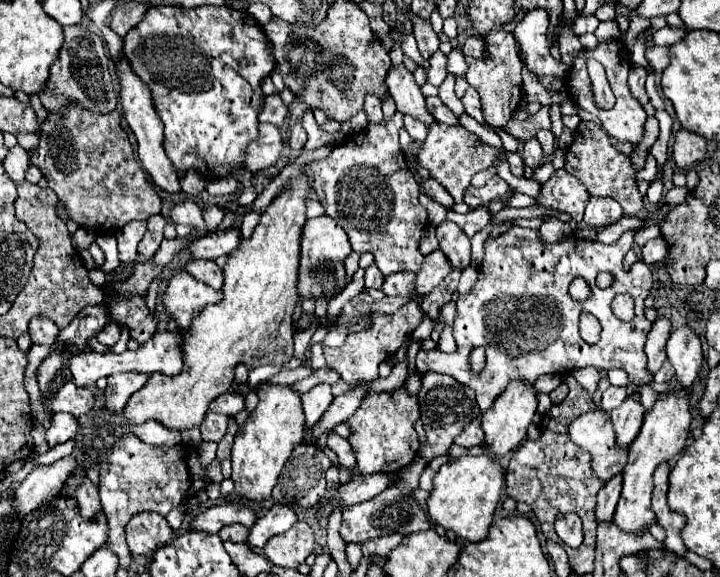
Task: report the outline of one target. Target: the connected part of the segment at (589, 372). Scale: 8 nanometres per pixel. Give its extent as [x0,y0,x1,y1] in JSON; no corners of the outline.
[573,368,599,392]

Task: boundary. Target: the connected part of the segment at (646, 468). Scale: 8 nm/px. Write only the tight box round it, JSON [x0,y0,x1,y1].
[615,390,693,534]

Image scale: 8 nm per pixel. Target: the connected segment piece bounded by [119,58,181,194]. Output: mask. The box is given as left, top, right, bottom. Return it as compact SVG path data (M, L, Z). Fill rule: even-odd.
M121 58L121 108L125 114L125 120L129 124L129 128L133 130L133 134L137 136L137 154L141 160L141 166L145 168L145 172L153 178L153 182L173 194L181 192L179 186L179 174L173 166L173 162L167 158L165 148L163 148L163 124L159 122L159 116L155 116L155 108L151 106L151 94L147 94L147 86L145 82L141 82L141 78L135 78L135 74L131 74L131 66L127 66L127 60Z

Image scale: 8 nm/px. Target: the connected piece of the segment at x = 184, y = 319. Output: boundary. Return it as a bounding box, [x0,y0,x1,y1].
[163,272,217,330]

